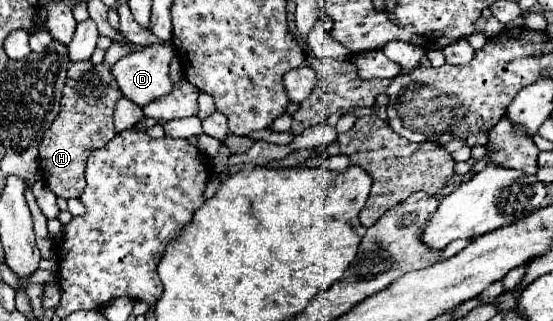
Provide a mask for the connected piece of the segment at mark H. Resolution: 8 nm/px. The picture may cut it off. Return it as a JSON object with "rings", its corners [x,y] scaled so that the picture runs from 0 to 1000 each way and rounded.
{"rings":[[[163,184],[127,196],[108,315],[108,352],[101,358],[94,396],[72,439],[72,526],[83,583],[101,614],[127,620],[148,607],[156,583],[156,502],[170,464],[188,458],[206,427],[203,358],[217,308],[221,283],[213,277],[213,259],[206,252],[199,209],[192,209],[188,196],[170,202]]]}

